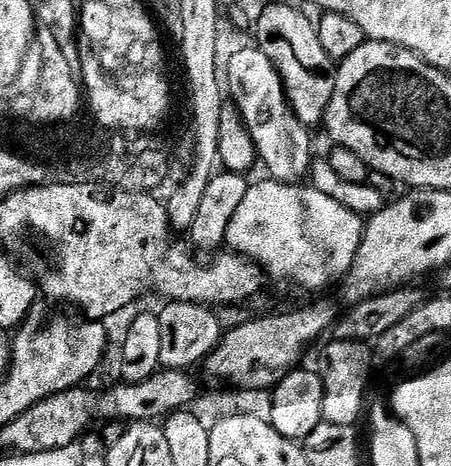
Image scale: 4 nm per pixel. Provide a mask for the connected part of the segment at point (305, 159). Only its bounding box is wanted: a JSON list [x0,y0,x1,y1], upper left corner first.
[226,47,313,183]

